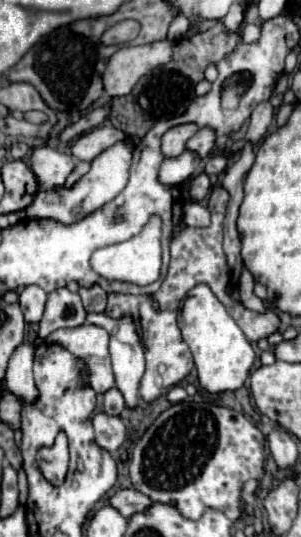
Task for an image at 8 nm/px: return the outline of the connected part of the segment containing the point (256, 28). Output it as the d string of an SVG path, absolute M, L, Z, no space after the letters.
M245 24L241 28L241 40L243 42L255 42L261 36L261 26L259 24Z

